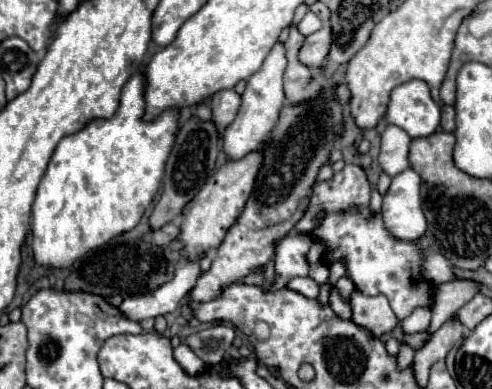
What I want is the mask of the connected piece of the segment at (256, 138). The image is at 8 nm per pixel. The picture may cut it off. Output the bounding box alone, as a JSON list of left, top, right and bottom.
[222,42,286,160]

